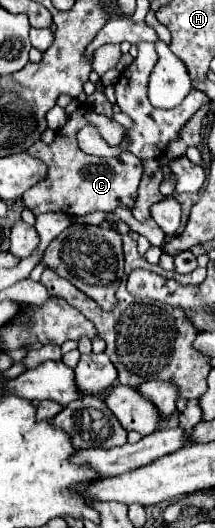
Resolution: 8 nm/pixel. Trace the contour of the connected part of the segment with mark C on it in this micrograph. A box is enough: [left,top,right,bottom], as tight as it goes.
[23,104,143,216]

